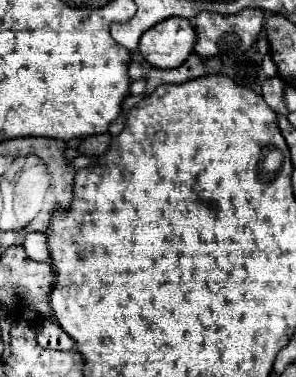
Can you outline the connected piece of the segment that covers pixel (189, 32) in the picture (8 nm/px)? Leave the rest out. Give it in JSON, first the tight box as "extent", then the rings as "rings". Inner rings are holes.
{"extent":[140,17,196,69],"rings":[[[170,17],[150,27],[140,41],[142,57],[160,69],[172,69],[182,65],[192,53],[196,43],[196,29],[190,19]]]}

